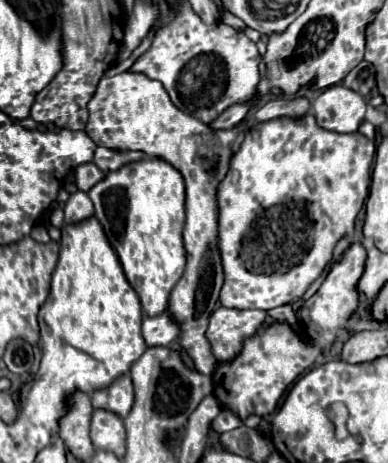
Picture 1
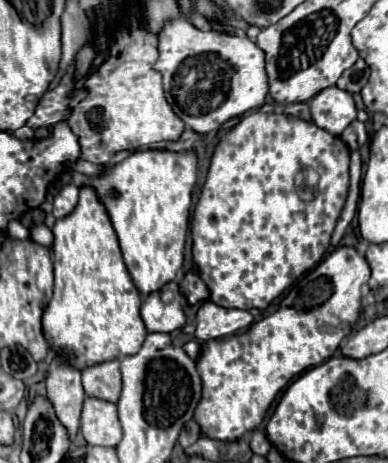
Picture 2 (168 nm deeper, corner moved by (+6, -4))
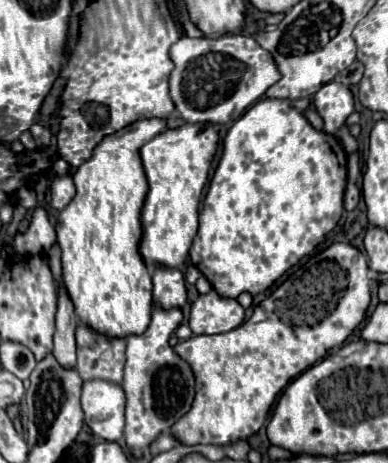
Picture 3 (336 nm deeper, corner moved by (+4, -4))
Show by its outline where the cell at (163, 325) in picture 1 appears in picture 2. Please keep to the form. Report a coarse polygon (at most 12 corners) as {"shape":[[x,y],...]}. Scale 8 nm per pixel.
{"shape":[[176,281],[174,299],[148,295],[140,315],[148,333],[172,333],[186,321]]}

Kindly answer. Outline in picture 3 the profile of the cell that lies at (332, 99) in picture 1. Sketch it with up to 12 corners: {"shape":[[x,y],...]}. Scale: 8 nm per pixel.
{"shape":[[330,81],[314,95],[324,131],[334,135],[354,111],[346,85]]}

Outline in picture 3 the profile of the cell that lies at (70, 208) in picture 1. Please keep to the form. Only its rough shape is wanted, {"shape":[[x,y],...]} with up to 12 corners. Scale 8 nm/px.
{"shape":[[70,175],[54,177],[50,185],[52,207],[64,209],[76,187]]}

